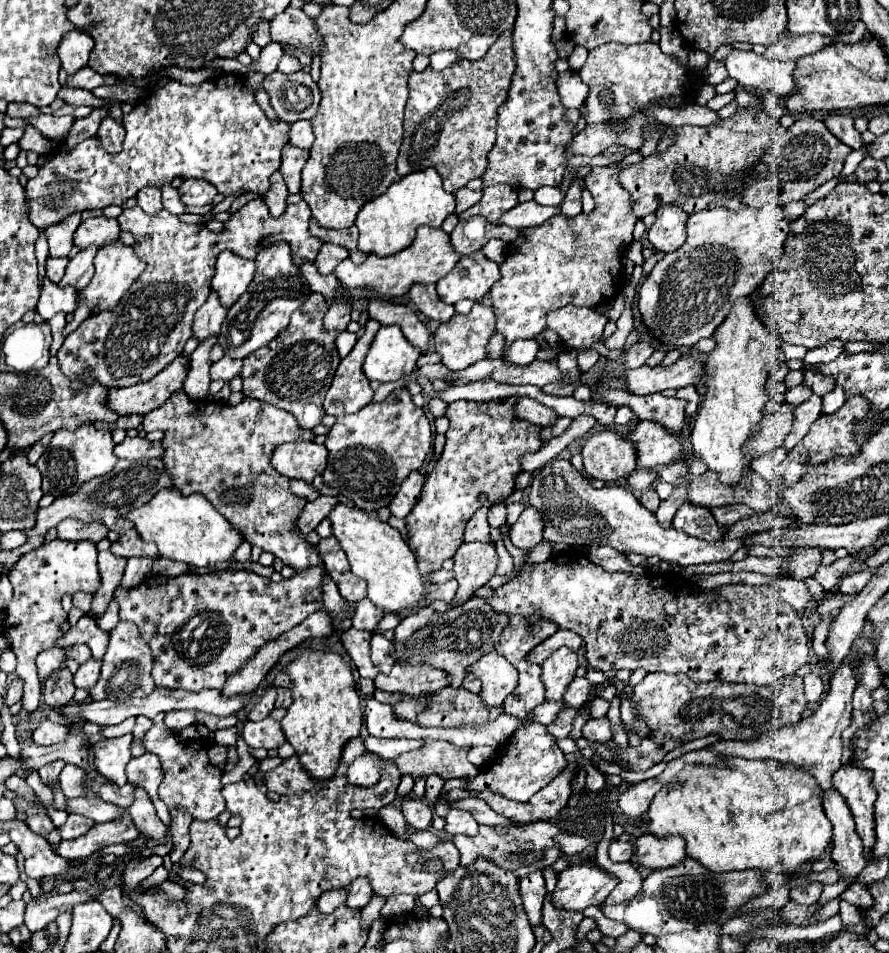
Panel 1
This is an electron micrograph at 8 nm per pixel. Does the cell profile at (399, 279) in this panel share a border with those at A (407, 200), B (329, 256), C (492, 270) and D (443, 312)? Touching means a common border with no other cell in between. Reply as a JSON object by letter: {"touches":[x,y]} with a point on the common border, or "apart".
{"A":{"touches":[404,247]},"B":{"touches":[339,263]},"C":{"touches":[449,272]},"D":{"touches":[421,283]}}

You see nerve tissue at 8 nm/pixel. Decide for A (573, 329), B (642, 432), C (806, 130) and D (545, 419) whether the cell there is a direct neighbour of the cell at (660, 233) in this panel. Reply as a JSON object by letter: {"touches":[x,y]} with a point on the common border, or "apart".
{"A":"apart","B":"apart","C":{"touches":[675,205]},"D":"apart"}

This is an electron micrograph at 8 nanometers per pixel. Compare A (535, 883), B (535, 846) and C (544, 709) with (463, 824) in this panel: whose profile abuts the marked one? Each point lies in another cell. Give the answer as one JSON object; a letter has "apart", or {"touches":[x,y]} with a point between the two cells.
{"A":"apart","B":{"touches":[463,834]},"C":"apart"}

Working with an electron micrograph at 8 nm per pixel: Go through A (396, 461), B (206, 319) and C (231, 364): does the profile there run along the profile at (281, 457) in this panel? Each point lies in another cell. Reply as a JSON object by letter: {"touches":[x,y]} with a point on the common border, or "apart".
{"A":{"touches":[327,458]},"B":"apart","C":"apart"}

